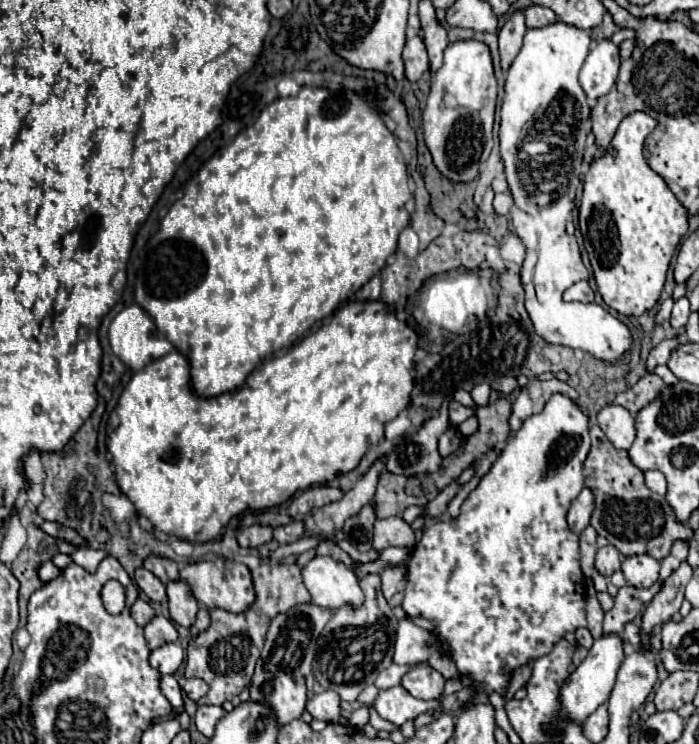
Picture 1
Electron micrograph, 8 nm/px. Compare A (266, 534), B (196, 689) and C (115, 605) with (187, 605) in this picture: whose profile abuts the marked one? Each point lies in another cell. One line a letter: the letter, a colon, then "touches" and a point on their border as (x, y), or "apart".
A: apart
B: apart
C: apart

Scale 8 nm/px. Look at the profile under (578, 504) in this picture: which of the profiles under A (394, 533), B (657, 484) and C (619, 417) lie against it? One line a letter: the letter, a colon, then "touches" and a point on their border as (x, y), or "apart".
A: apart
B: apart
C: apart

